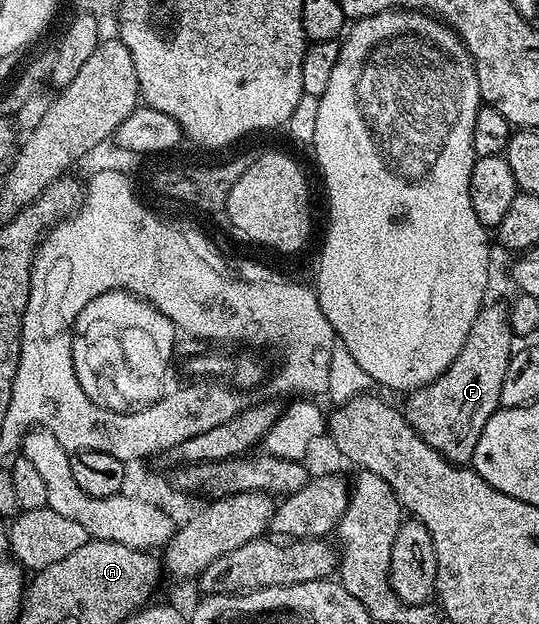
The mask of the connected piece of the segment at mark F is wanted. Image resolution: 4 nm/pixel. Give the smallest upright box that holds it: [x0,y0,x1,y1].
[405,304,512,467]

